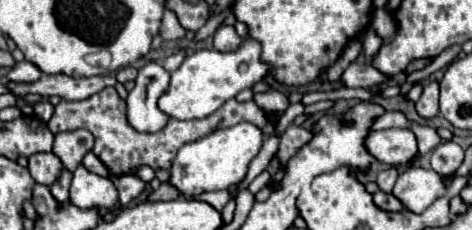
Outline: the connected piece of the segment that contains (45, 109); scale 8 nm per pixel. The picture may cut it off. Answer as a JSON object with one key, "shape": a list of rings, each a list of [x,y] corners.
{"shape":[[[40,101],[40,103],[34,105],[34,115],[44,123],[52,117],[52,113],[54,113],[54,107],[48,101]]]}

